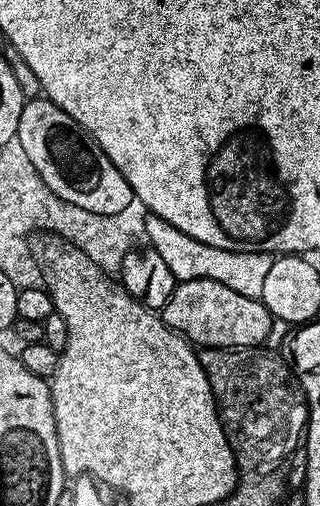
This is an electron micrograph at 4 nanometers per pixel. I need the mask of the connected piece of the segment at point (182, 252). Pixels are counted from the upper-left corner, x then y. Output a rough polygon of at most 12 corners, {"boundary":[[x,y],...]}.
{"boundary":[[149,214],[145,238],[177,282],[260,298],[276,258],[217,249]]}

